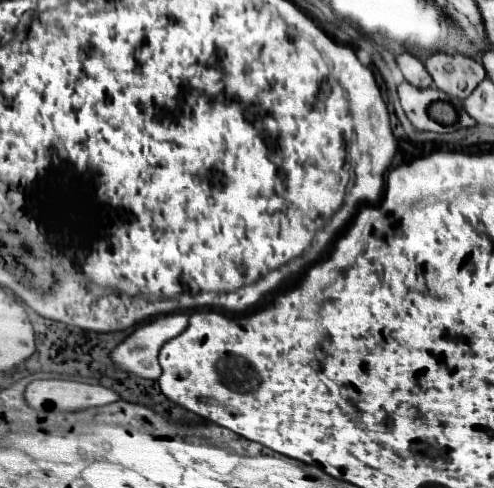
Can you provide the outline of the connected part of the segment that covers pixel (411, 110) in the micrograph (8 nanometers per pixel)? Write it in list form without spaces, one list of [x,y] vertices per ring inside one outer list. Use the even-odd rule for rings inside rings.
[[[402,83],[398,85],[398,95],[402,101],[402,107],[406,111],[406,117],[412,121],[412,125],[416,129],[424,129],[424,131],[436,131],[436,133],[446,133],[446,127],[436,123],[434,119],[430,119],[428,115],[428,107],[434,101],[448,101],[448,95],[438,91],[436,87],[430,89],[418,89],[414,85]]]

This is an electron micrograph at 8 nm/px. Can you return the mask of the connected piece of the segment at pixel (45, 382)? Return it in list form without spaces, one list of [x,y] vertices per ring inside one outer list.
[[[42,379],[42,381],[32,381],[26,387],[26,401],[34,409],[46,409],[50,403],[54,403],[58,407],[58,411],[80,411],[86,407],[108,405],[108,403],[114,403],[118,399],[120,399],[120,395],[114,393],[112,389],[106,389],[102,385],[72,381],[72,379]]]

